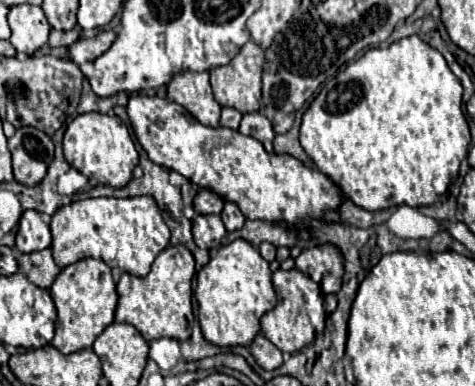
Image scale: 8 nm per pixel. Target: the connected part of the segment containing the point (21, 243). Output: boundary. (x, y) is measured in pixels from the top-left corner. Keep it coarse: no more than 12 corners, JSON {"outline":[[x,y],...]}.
{"outline":[[36,210],[20,218],[16,250],[40,252],[52,244],[50,226]]}

